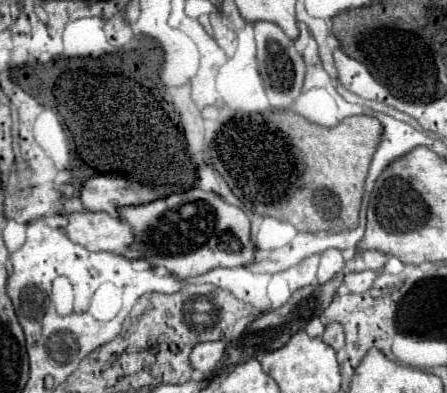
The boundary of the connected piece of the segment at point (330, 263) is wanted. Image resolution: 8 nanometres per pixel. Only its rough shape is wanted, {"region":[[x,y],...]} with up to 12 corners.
{"region":[[330,248],[322,254],[318,282],[324,284],[344,270],[344,252]]}

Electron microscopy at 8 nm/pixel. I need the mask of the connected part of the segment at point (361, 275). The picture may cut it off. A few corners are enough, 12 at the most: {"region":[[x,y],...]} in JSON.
{"region":[[350,272],[344,284],[350,292],[366,292],[376,280],[376,272]]}

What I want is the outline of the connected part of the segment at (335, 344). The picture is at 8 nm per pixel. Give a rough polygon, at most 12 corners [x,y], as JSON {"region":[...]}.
{"region":[[328,324],[322,340],[334,350],[344,346],[344,328]]}

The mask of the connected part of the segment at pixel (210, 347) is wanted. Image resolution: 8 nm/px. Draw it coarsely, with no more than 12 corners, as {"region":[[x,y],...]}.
{"region":[[202,342],[194,346],[190,364],[208,376],[216,370],[226,342]]}

